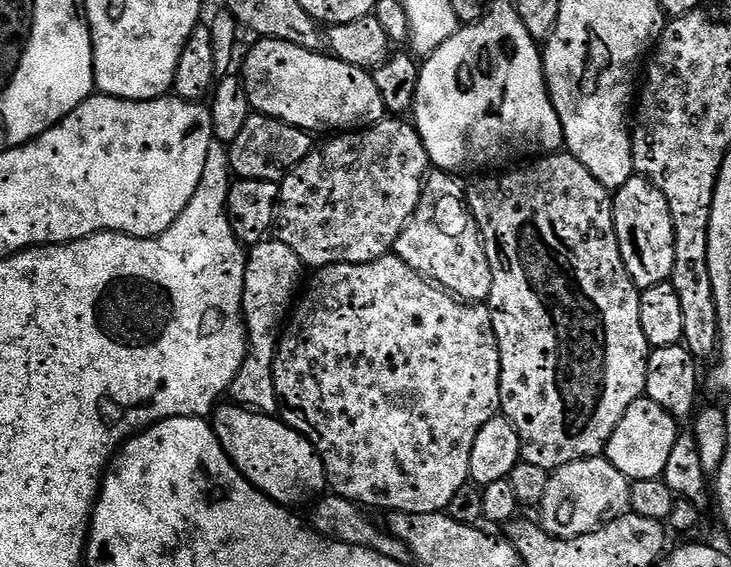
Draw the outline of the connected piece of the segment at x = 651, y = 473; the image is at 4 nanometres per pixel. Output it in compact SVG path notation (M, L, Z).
M646 397L637 401L621 418L606 449L606 458L629 481L655 480L663 477L672 448L678 437L675 415L661 403Z

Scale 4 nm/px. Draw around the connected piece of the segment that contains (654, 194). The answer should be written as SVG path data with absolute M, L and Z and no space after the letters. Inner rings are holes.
M634 174L615 191L613 212L620 256L635 286L643 290L667 283L675 268L675 226L663 192L644 176Z

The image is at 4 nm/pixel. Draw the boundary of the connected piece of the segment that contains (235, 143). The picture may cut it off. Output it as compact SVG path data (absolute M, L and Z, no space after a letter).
M259 114L249 115L235 140L231 141L230 168L237 177L245 180L279 181L288 175L296 164L301 163L313 152L316 142L301 128L292 128L281 120Z

